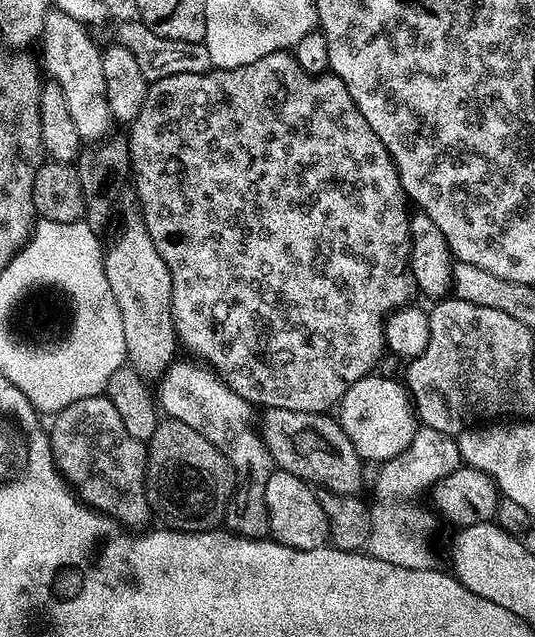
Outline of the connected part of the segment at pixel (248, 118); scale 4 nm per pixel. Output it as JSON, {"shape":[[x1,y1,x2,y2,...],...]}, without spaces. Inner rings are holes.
{"shape":[[291,52,271,53,262,55,262,59,254,59,254,63,246,63,246,67,213,67,207,73,170,75,161,81,151,82,146,103,142,103,142,111,131,122,130,129,131,172,134,174,134,185,136,181,136,191,140,195,138,208,144,215,150,239,154,239,154,247,158,247,158,255,162,255,170,271,172,317,176,321,176,333,183,346,185,343,193,349,197,358,207,362,238,395,251,401,253,406,264,405,265,410,328,413,331,405,333,408,344,398,350,386,375,370,372,368,376,360,386,353,382,324,385,316,393,309,409,304,414,294,410,264,412,240,408,234,410,211,404,207,404,188,400,186,400,176,391,155,386,151,382,139,374,135,374,127,366,123,366,115,358,111,350,91,346,91,346,83,342,83,342,79,335,75,311,77,302,71,302,67,298,67],[222,143,244,143,244,147,252,147,252,153,248,157,214,155,214,151,232,151,224,149]]}

